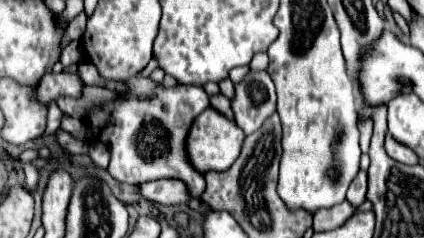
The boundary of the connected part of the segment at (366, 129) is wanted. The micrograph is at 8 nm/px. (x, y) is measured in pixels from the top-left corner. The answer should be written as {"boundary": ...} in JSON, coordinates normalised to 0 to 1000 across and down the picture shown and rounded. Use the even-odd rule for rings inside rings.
{"boundary":[[[849,513],[849,622],[858,647],[868,639],[873,571],[877,571],[877,513]]]}

